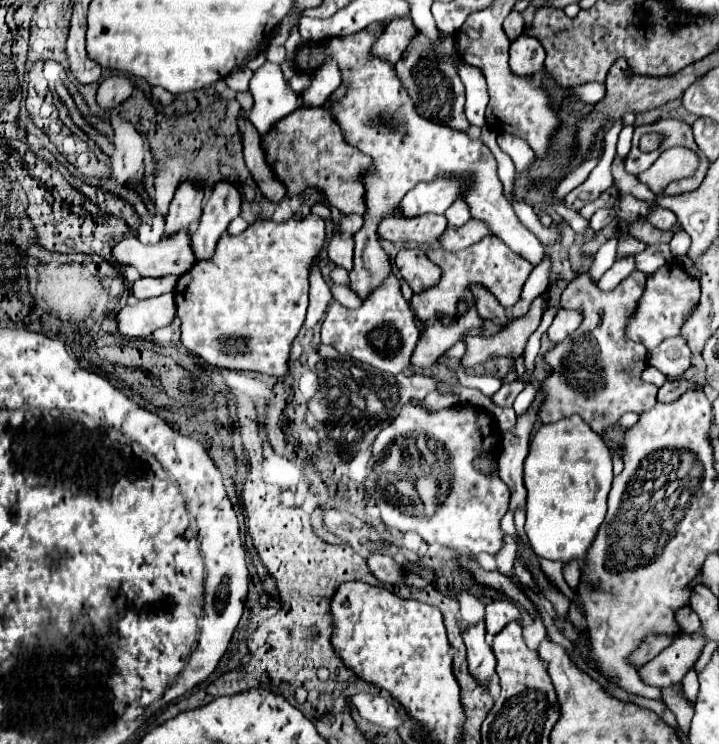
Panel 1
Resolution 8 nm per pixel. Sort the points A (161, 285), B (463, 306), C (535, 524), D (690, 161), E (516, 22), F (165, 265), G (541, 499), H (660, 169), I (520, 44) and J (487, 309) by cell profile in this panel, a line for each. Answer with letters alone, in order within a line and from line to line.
A
B
C G
D H
E
F
I
J

